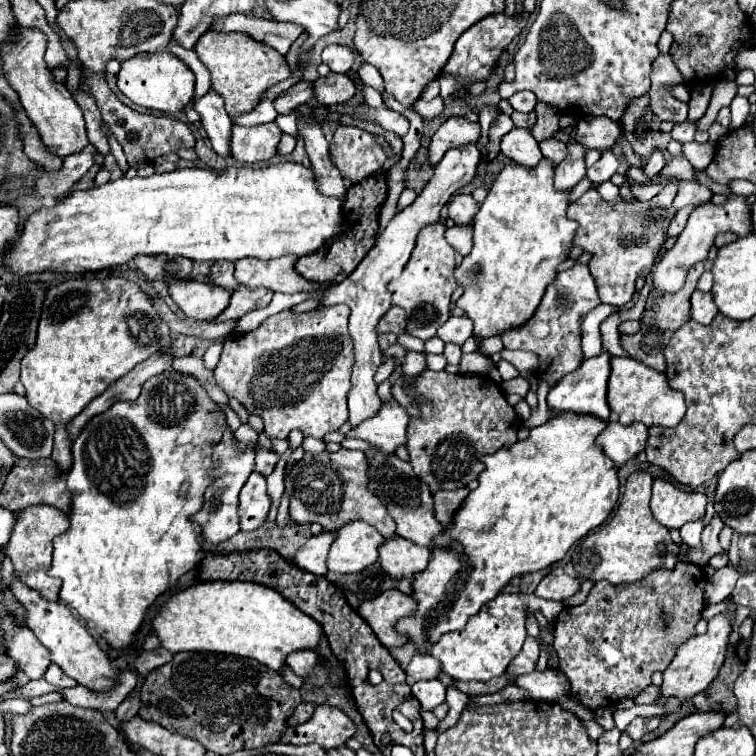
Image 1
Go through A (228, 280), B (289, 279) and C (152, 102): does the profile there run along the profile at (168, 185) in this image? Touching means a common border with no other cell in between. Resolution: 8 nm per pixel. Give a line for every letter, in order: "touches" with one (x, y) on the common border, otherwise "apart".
A: touches (222, 261)
B: touches (266, 259)
C: apart

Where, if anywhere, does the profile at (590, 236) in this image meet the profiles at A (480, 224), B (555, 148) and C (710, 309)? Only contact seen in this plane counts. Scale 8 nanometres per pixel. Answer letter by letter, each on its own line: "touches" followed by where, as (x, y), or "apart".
A: touches (573, 220)
B: apart
C: apart

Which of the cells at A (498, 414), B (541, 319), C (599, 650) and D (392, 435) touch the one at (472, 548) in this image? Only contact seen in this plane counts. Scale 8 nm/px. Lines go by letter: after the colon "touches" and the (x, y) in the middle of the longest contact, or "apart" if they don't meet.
A: touches (491, 453)
B: touches (566, 374)
C: apart
D: apart

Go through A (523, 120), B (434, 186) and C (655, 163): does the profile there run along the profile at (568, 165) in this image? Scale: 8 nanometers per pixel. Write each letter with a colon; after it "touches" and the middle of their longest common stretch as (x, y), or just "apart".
A: apart
B: apart
C: apart

